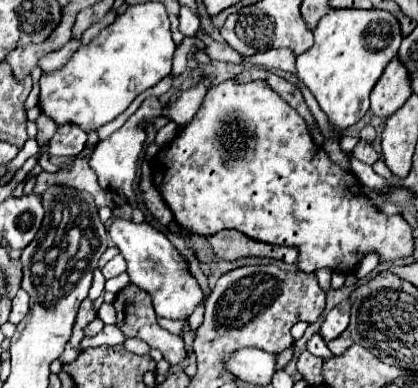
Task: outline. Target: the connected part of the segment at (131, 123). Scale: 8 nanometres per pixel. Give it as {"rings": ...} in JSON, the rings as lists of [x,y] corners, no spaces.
{"rings":[[[150,96],[150,98],[146,98],[144,102],[142,102],[142,106],[126,120],[126,124],[120,128],[120,130],[116,130],[112,136],[108,136],[106,140],[100,140],[98,142],[98,146],[96,146],[96,150],[94,150],[94,154],[92,154],[92,158],[90,158],[90,168],[96,172],[96,176],[98,176],[98,184],[104,188],[104,190],[122,190],[126,196],[128,196],[128,200],[130,200],[130,204],[132,204],[132,208],[134,208],[134,222],[142,222],[144,220],[144,214],[142,214],[142,210],[138,208],[138,202],[136,202],[136,198],[134,198],[134,188],[132,188],[132,182],[136,180],[136,162],[138,162],[138,158],[140,158],[140,154],[142,154],[142,150],[144,150],[144,140],[146,140],[146,132],[144,132],[144,126],[142,126],[142,120],[146,120],[146,118],[154,118],[156,114],[158,114],[158,110],[160,110],[160,102],[158,102],[158,98],[154,98],[154,96]]]}

